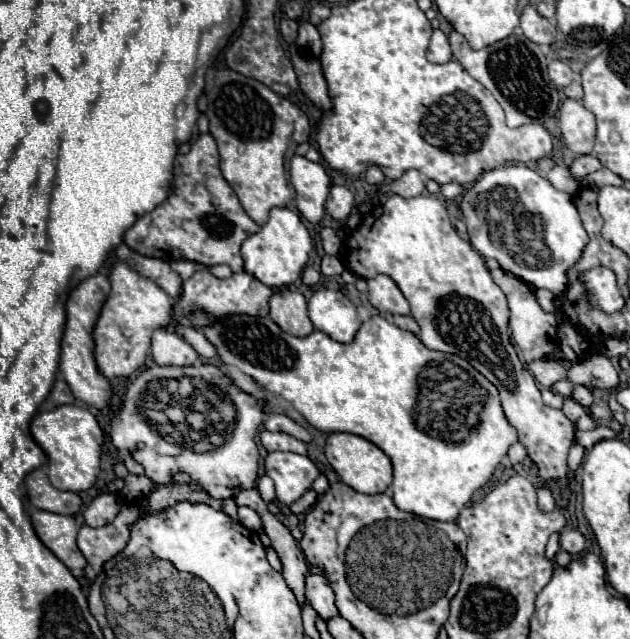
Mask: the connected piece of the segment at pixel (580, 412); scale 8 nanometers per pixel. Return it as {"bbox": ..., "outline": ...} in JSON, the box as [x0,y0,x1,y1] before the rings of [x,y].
{"bbox":[562,398,586,422],"outline":[[[566,398],[566,400],[564,400],[562,412],[564,412],[564,414],[566,414],[566,418],[568,418],[568,420],[572,420],[572,422],[578,422],[578,420],[580,420],[580,416],[584,416],[584,414],[586,414],[586,410],[584,410],[578,402],[574,402],[572,398]]]}

